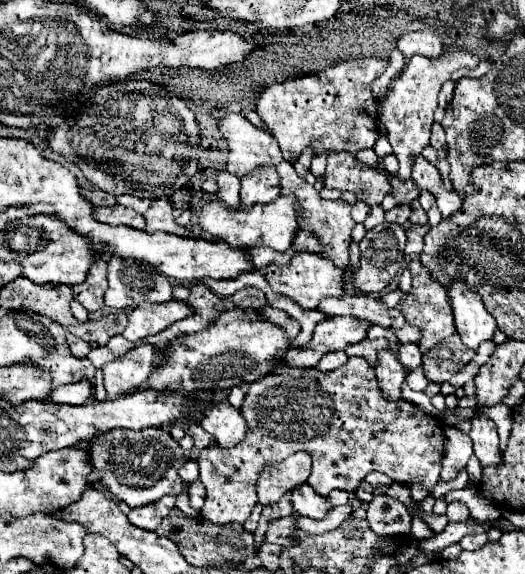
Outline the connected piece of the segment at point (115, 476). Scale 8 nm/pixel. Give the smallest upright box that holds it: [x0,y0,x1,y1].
[76,429,184,507]

